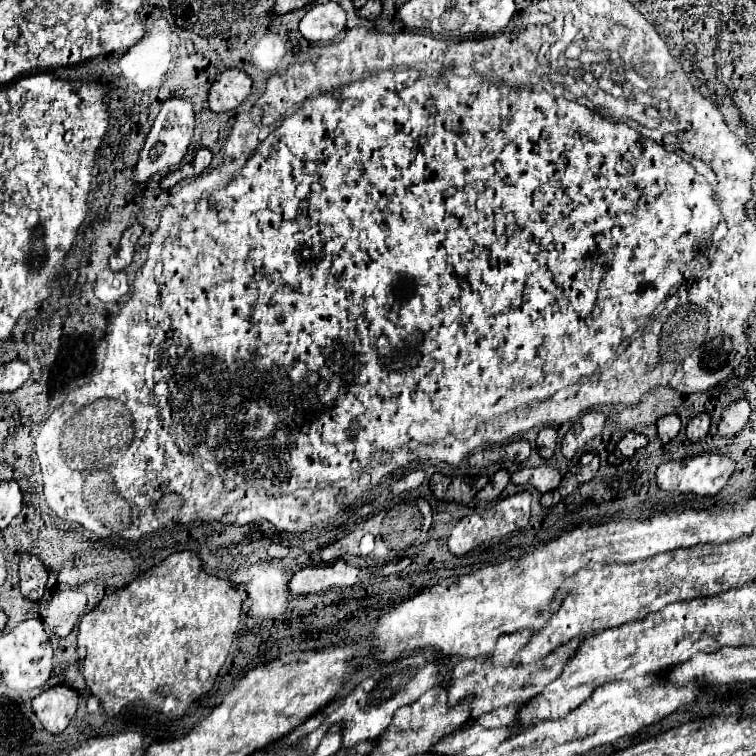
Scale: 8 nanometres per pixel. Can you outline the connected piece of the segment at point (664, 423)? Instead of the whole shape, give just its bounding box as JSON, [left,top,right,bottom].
[657,414,681,442]

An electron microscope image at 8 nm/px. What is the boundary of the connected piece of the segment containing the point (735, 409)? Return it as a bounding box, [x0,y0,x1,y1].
[717,400,749,436]

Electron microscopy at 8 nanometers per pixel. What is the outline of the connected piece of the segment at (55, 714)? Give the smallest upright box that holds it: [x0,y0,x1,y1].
[33,684,79,734]

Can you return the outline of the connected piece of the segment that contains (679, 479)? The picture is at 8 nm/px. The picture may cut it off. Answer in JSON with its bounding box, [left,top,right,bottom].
[657,454,735,496]

